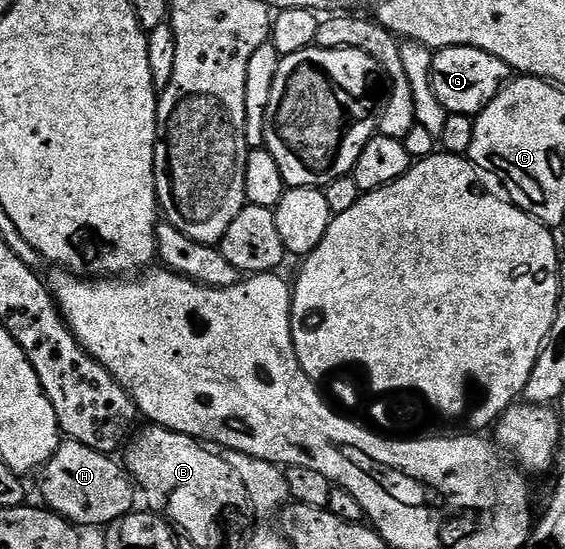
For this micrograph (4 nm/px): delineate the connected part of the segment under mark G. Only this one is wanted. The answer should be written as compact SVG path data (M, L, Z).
M442 48L432 57L434 98L438 98L438 102L450 114L475 117L497 96L509 79L509 69L498 58L477 48Z

